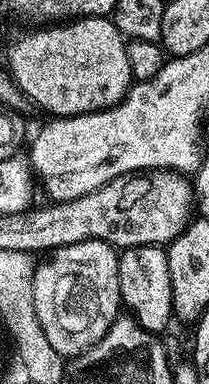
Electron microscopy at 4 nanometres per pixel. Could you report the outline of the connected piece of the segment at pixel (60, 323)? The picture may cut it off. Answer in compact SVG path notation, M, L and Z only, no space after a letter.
M87 238L78 244L59 246L45 258L48 259L40 267L37 265L31 275L31 301L37 322L45 333L50 348L61 359L72 360L79 355L87 354L92 346L98 345L121 313L122 303L118 288L120 255L117 247L109 242Z

